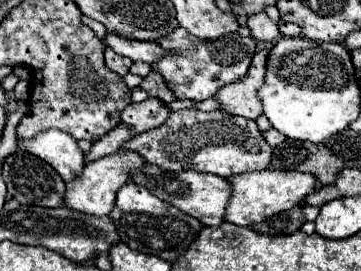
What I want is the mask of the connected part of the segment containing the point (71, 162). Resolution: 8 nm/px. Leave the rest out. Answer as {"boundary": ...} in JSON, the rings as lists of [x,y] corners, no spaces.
{"boundary":[[[46,129],[32,139],[18,139],[18,147],[52,165],[64,181],[72,181],[84,169],[84,153],[76,139],[60,129]]]}

